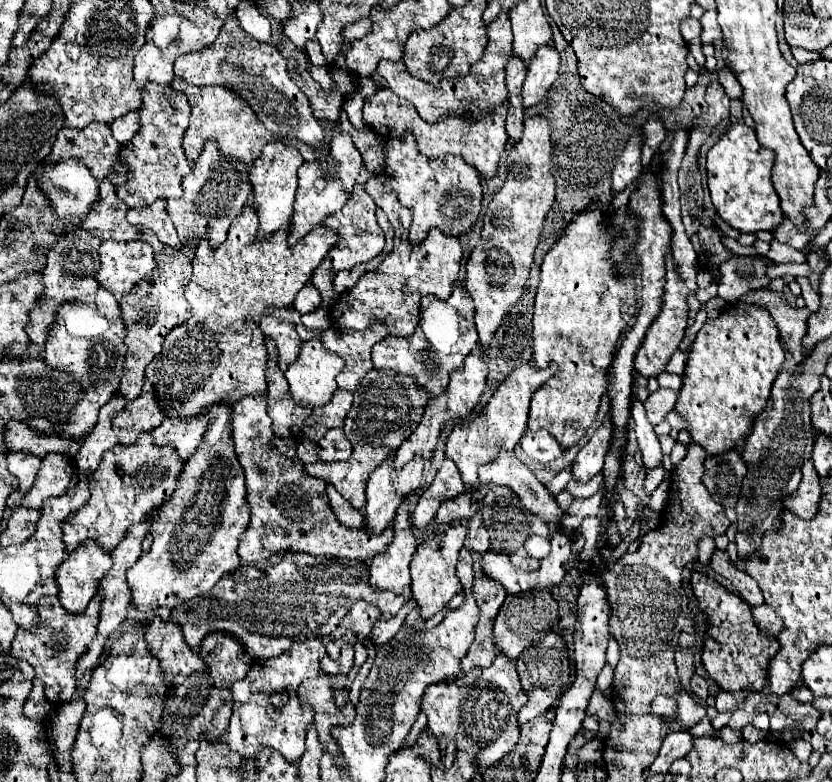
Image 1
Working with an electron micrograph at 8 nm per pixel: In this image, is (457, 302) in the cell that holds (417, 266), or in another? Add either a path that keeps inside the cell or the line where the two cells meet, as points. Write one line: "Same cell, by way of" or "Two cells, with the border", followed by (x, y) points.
Two cells, with the border (391, 336), (409, 337), (412, 335), (418, 326), (421, 300), (425, 296), (446, 300), (451, 295), (453, 286), (458, 283)

